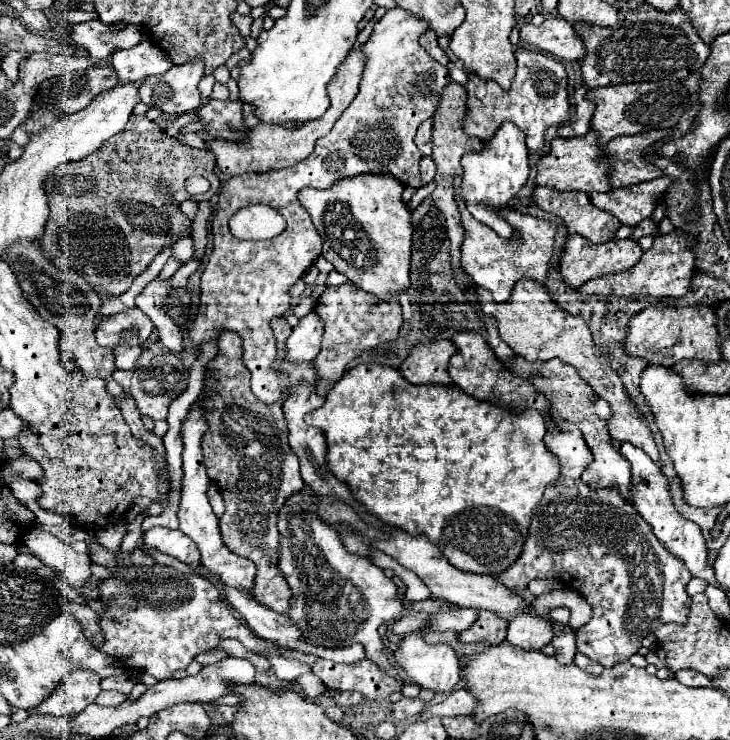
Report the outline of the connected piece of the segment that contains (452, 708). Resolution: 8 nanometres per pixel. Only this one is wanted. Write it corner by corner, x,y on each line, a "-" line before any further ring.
457,689
451,691
449,697
437,705
429,705
421,715
419,721
427,721
431,717
459,717
459,715
473,715
477,703
475,697
471,697
469,691
465,689

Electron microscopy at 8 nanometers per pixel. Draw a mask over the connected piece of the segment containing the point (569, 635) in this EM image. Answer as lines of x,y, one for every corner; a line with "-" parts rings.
553,623
551,645
555,647
555,657
559,663
563,663
563,665
573,663
577,647
575,647
575,631
569,625
563,627
561,623

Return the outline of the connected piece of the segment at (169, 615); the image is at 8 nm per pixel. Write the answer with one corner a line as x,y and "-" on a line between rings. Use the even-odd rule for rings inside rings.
155,563
153,567
141,567
139,577
131,579
131,565
129,567
115,567
111,577
99,581
99,599
107,605
107,611
99,615
99,627
103,631
105,643
97,647
107,655
119,659
128,669
141,669
153,677
169,679
175,671
187,669
189,663
199,655
219,645
223,639
239,639
249,651
263,655
269,663
273,673
279,679
297,679
311,671
307,663
285,659
277,653
277,645
265,639
259,639
251,629
233,617
233,611
223,601
219,589
205,579
203,575
179,573
173,567
-
139,595
191,595
187,601
177,605
163,605
153,607

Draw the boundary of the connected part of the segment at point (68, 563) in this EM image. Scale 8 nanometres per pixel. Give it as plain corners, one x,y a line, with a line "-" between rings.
31,527
23,535
23,543
43,561
43,565
59,571
73,589
81,589
91,577
91,559
87,553
75,553
69,545
43,531
41,527

